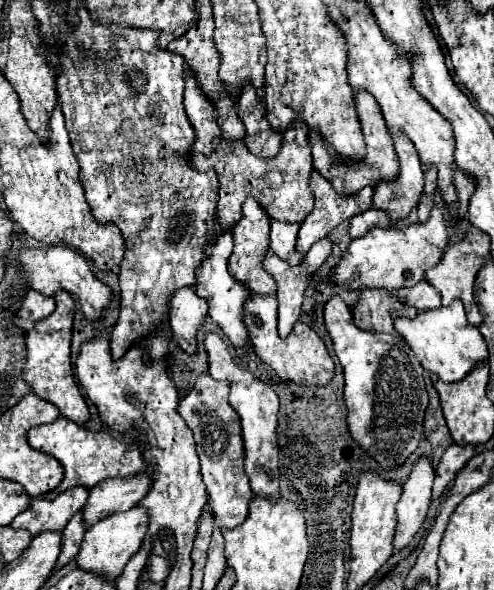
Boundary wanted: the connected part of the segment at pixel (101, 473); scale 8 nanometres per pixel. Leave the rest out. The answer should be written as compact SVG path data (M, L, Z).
M58 418L52 424L42 424L32 428L28 432L28 442L32 444L32 448L54 456L64 468L64 480L56 490L46 494L48 500L54 500L58 494L66 492L72 486L84 486L90 490L102 480L132 478L146 470L146 464L142 460L142 452L138 446L128 446L124 440L112 438L106 432L90 432L68 418Z

